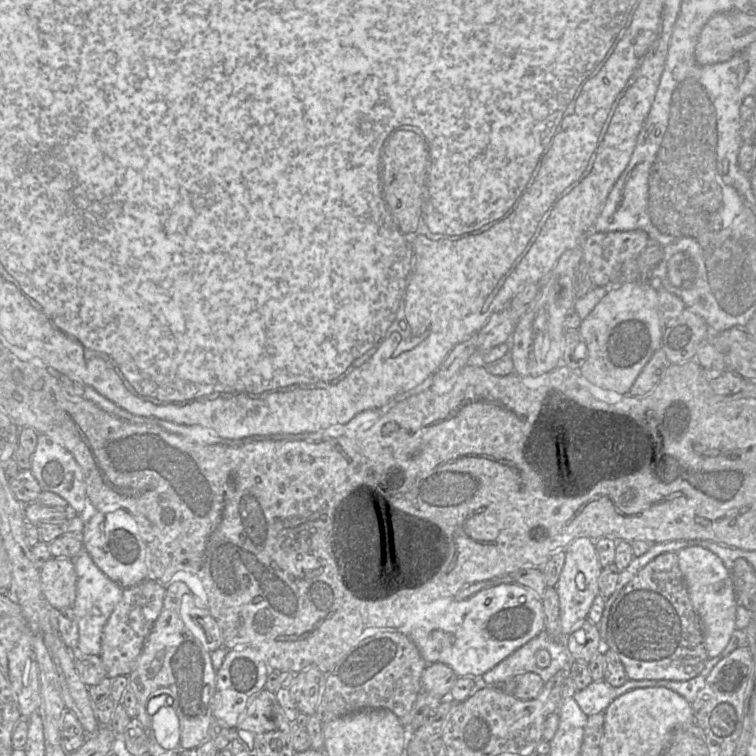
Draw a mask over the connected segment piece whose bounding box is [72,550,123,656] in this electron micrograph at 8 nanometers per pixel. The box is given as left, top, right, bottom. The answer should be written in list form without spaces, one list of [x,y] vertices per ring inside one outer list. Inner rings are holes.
[[[82,550],[74,559],[74,565],[77,574],[77,585],[76,598],[72,607],[78,624],[77,647],[84,654],[100,656],[103,628],[122,597],[123,588],[109,579],[96,566],[86,550]]]

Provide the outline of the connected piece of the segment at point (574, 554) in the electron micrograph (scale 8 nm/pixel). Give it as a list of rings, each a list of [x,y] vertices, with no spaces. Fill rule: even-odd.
[[[578,538],[565,549],[565,563],[555,587],[559,597],[562,638],[588,618],[593,601],[600,593],[599,579],[602,569],[595,549],[595,540]]]

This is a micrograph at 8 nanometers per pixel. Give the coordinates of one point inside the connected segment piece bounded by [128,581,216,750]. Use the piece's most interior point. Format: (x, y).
(173, 661)

